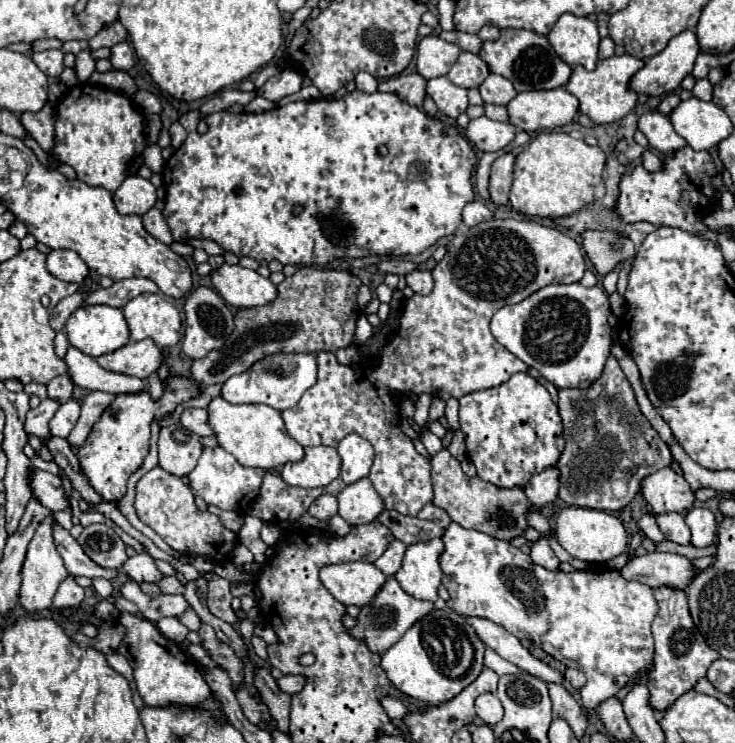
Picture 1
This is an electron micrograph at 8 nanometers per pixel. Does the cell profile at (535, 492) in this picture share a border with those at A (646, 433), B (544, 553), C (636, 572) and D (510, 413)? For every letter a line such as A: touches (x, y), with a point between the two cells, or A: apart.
A: touches (559, 481)
B: apart
C: apart
D: touches (539, 473)

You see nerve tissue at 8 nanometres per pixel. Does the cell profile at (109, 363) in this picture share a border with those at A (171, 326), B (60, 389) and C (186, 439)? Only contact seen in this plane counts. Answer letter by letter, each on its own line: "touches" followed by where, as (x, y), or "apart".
A: touches (150, 339)
B: apart
C: apart

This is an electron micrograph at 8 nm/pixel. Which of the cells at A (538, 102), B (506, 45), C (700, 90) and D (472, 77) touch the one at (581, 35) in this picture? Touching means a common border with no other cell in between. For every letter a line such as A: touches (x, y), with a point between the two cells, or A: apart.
A: apart
B: touches (556, 53)
C: apart
D: apart

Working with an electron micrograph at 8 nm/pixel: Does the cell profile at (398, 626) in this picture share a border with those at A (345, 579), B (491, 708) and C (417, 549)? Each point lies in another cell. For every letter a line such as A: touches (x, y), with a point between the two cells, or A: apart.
A: touches (374, 594)
B: apart
C: touches (410, 594)

